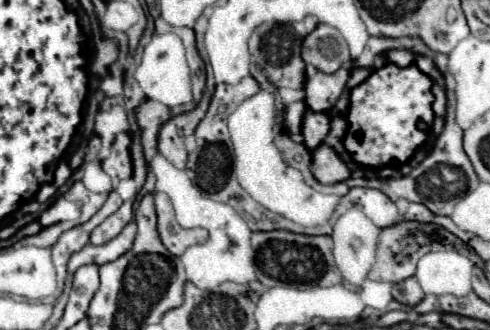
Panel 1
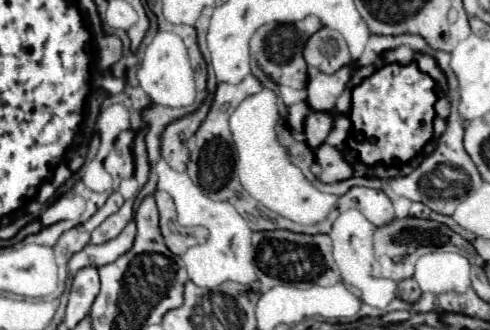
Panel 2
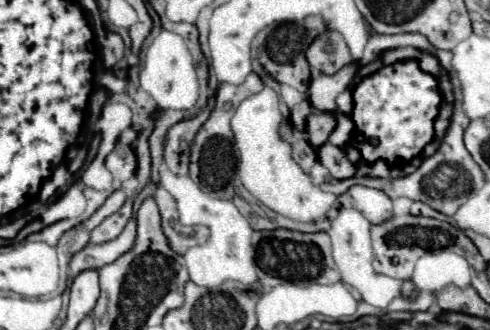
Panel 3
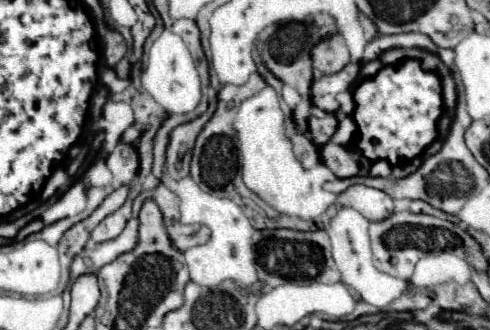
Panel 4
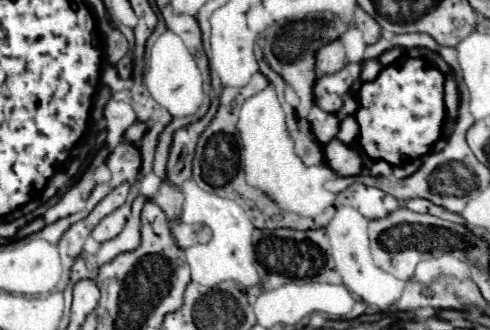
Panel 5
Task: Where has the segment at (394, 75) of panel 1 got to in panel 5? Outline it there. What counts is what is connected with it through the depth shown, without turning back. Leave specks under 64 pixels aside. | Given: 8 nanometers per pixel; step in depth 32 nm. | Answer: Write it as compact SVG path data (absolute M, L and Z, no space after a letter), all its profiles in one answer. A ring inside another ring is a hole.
M400 58L386 66L374 82L364 82L358 92L360 110L356 120L360 124L360 146L372 160L386 160L392 166L406 158L420 158L432 152L434 142L442 134L446 118L444 104L444 74L426 66L424 58Z

